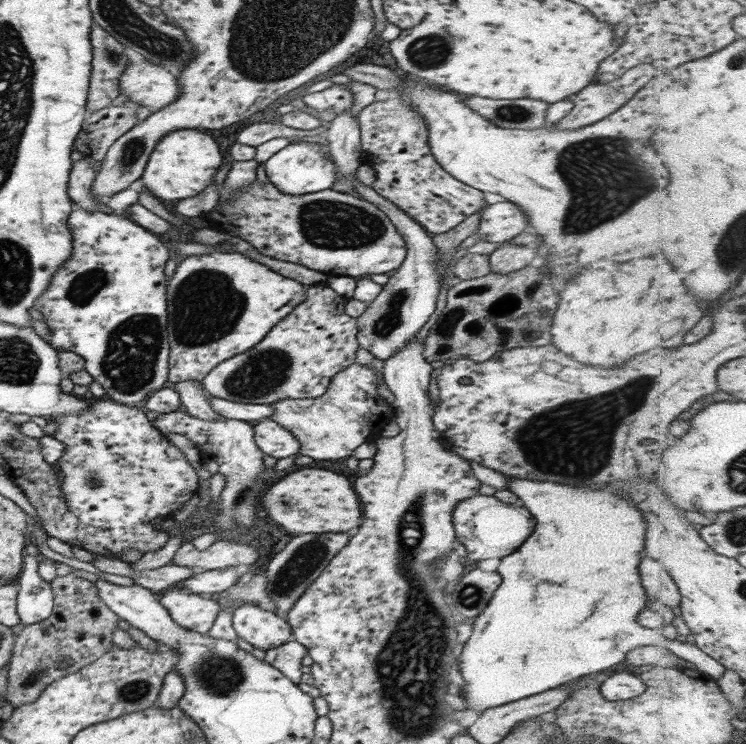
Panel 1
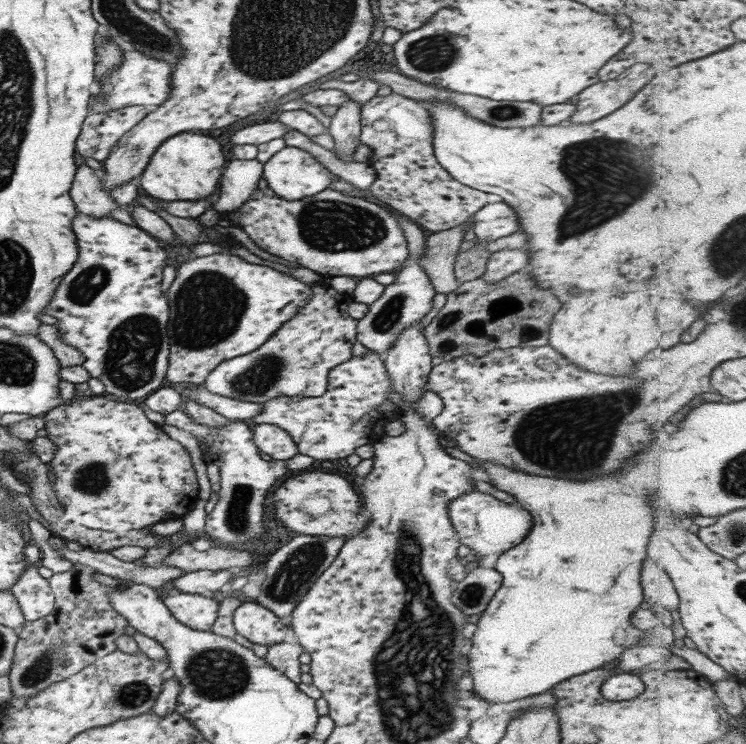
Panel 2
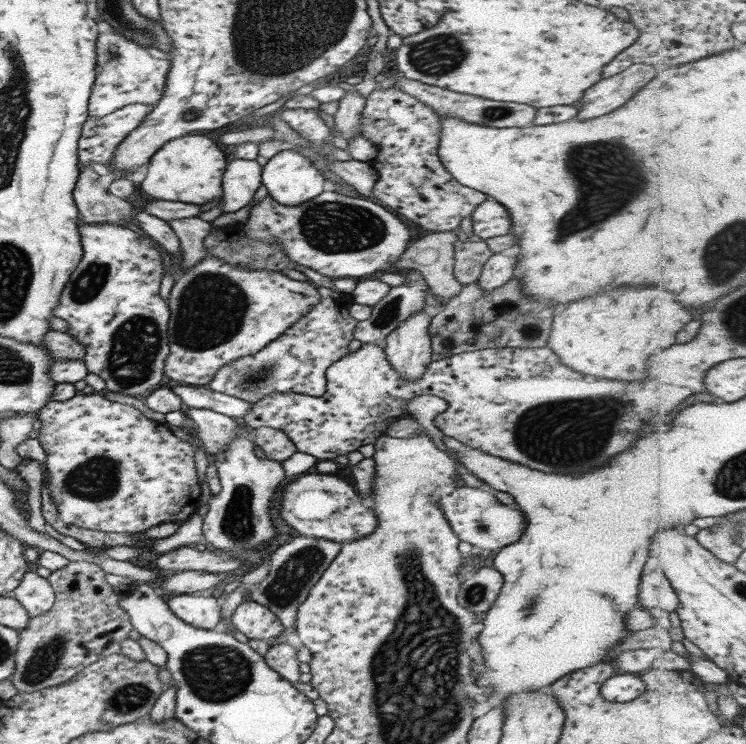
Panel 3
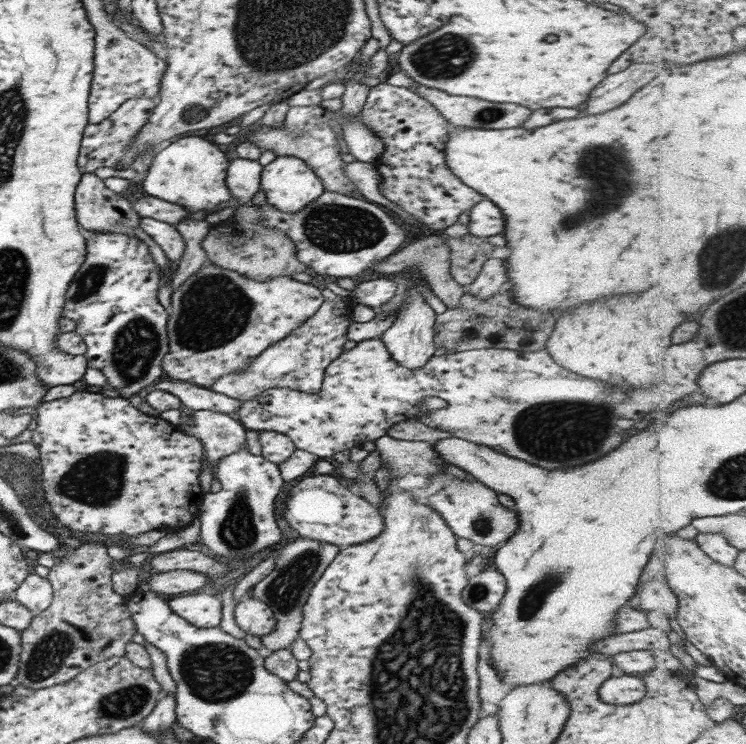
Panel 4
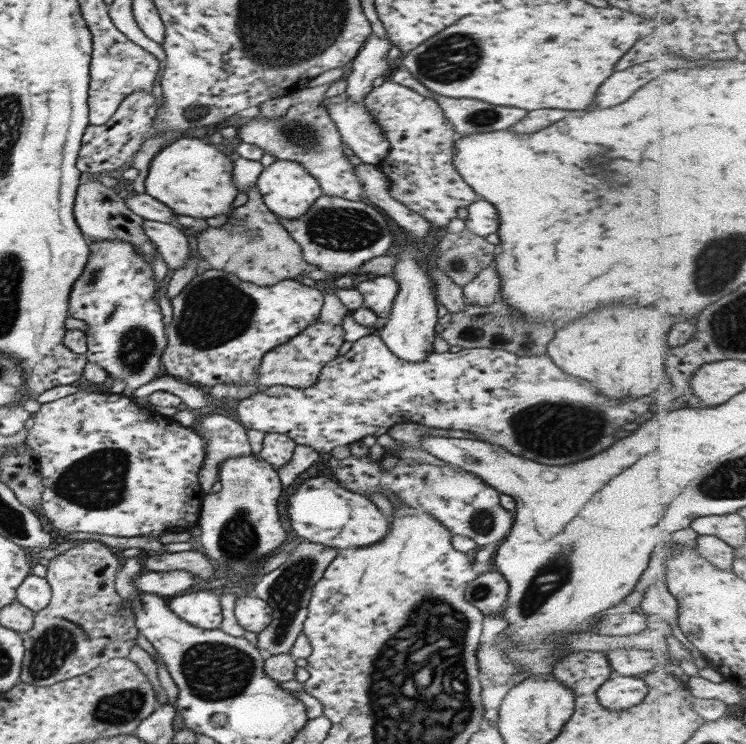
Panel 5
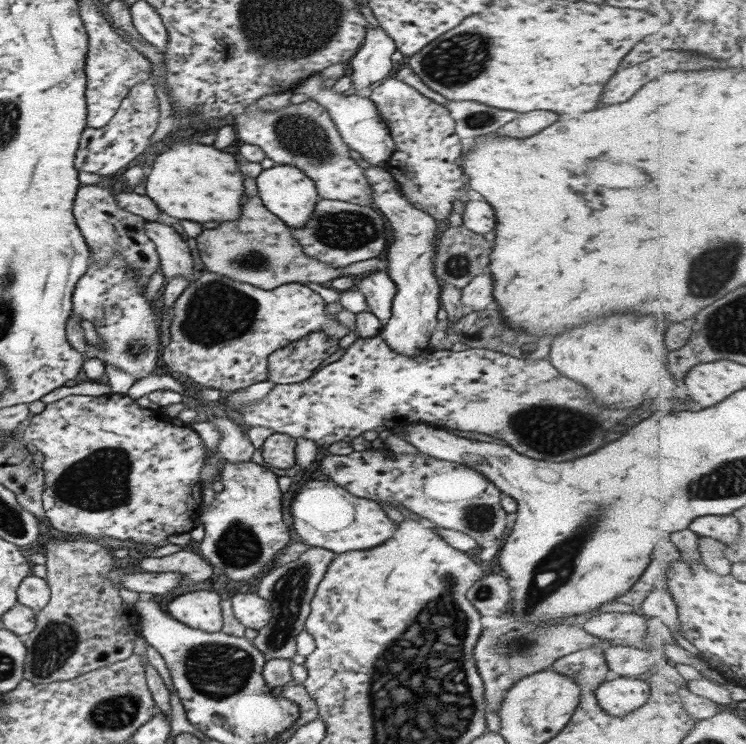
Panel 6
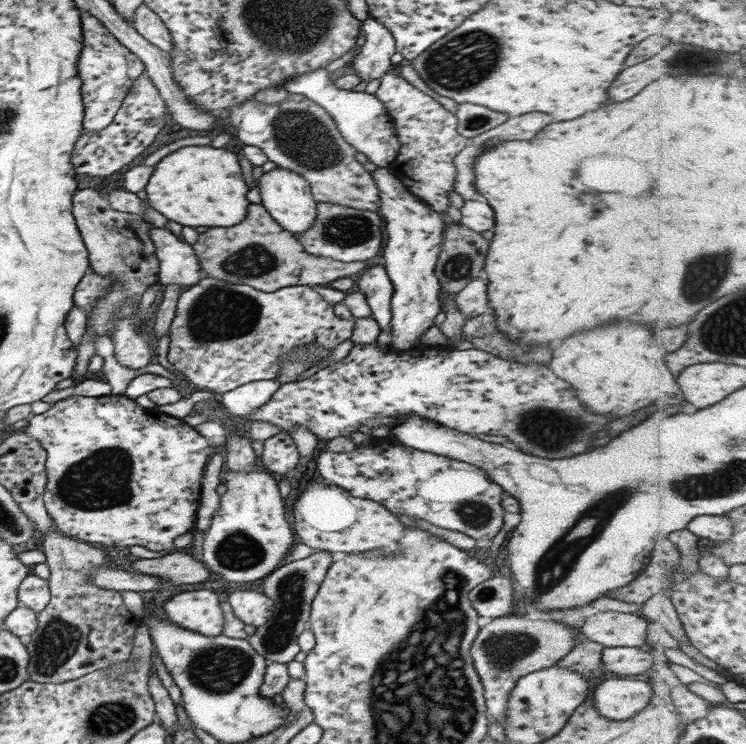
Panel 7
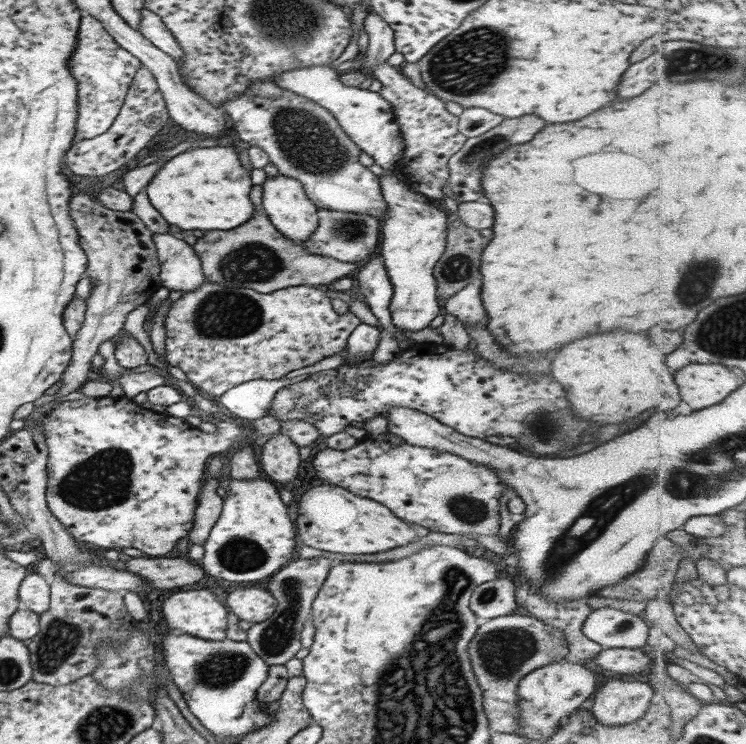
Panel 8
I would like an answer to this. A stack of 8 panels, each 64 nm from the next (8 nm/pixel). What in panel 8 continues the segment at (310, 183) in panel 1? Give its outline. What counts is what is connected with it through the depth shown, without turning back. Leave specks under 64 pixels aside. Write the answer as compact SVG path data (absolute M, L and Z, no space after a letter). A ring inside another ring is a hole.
M284 175L266 177L261 184L263 188L260 208L272 221L272 224L286 237L298 244L305 244L318 226L317 206L308 198L304 185L298 179Z

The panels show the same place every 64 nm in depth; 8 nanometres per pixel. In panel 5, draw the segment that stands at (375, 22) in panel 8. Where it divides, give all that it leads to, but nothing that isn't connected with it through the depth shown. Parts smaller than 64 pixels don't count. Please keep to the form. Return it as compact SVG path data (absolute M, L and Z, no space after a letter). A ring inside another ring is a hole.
M370 34L357 56L352 60L352 74L346 79L347 100L363 102L366 95L373 89L372 81L378 76L386 76L391 61L388 54L392 42Z

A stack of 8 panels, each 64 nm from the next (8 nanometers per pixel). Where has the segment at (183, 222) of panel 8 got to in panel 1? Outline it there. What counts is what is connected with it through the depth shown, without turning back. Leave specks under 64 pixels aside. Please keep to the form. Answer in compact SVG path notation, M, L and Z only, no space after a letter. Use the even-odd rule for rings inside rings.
M180 130L164 137L150 153L146 168L140 179L145 187L159 199L182 200L203 192L212 184L214 168L220 169L222 152L214 138L198 132L198 130Z

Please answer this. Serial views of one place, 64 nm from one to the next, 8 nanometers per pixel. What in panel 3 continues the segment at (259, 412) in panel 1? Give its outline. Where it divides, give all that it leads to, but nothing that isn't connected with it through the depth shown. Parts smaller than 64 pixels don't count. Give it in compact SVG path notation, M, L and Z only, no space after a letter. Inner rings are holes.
M183 384L172 386L172 389L180 398L185 408L207 408L229 416L236 420L242 420L243 416L252 408L253 403L228 396L224 393L214 392L208 386Z

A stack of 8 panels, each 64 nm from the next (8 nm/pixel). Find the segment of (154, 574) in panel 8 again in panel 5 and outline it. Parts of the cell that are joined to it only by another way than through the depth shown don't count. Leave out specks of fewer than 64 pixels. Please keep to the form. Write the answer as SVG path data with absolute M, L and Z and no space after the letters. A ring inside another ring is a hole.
M188 550L188 552L159 552L157 555L148 557L144 564L144 571L168 572L183 570L192 573L197 578L207 580L213 578L214 564L204 553Z

